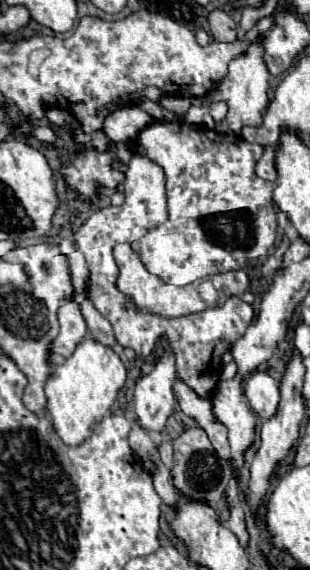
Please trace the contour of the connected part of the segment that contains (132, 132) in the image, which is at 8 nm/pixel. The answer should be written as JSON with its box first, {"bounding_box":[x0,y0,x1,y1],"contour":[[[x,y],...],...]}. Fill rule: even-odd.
{"bounding_box":[104,106,154,142],"contour":[[[126,106],[120,108],[116,112],[112,112],[110,116],[106,116],[104,122],[104,132],[110,140],[118,142],[130,142],[136,138],[136,134],[140,134],[140,130],[144,130],[144,126],[152,124],[154,118],[150,114],[146,114],[142,108],[138,106]]]}

